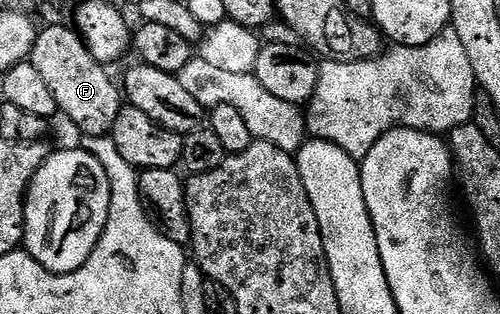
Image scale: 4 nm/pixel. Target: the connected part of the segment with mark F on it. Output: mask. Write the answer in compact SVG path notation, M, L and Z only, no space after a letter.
M47 26L44 30L42 27L35 35L29 61L41 72L53 100L57 100L59 114L67 117L80 130L80 135L88 138L110 135L121 109L120 87L116 79L114 82L107 75L108 67L91 55L83 39L68 26Z

